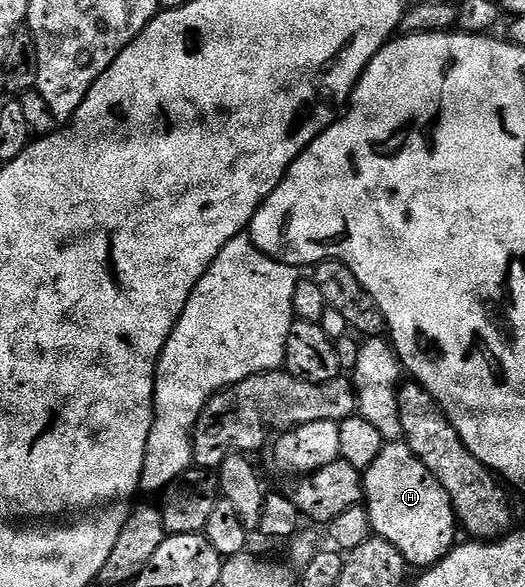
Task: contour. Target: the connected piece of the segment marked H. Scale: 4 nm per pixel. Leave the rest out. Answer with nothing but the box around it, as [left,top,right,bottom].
[362,440,458,570]

